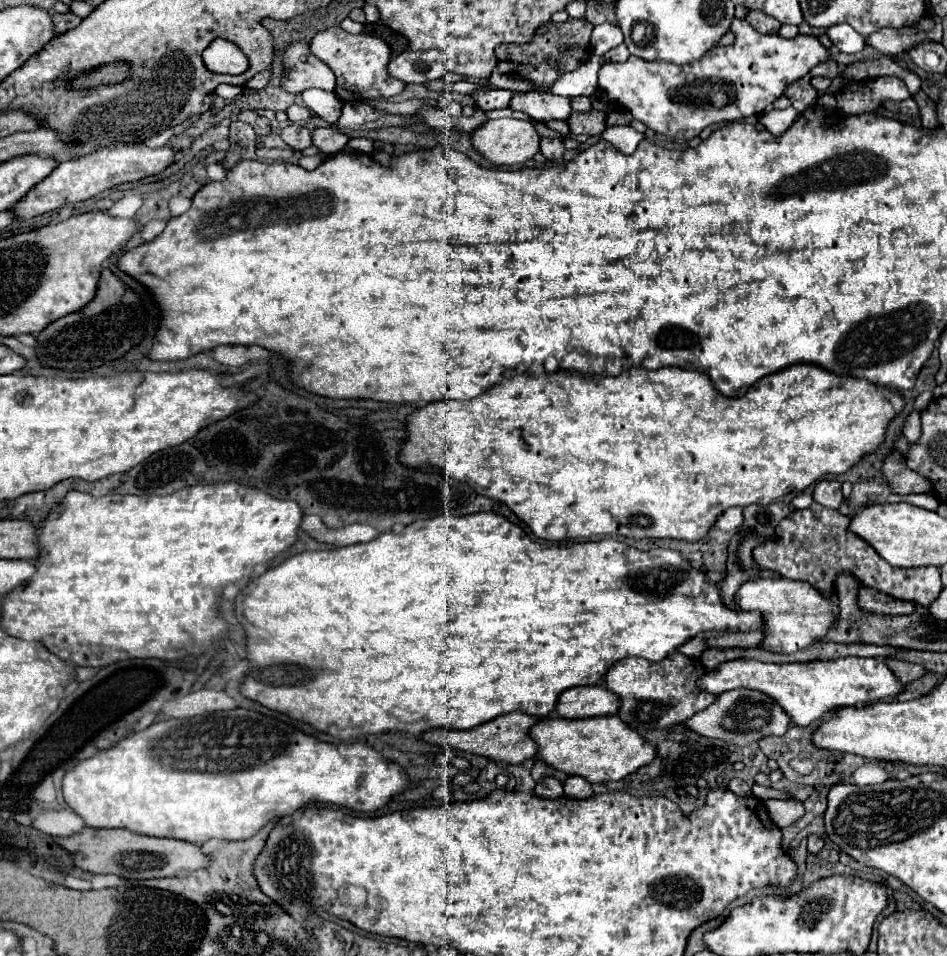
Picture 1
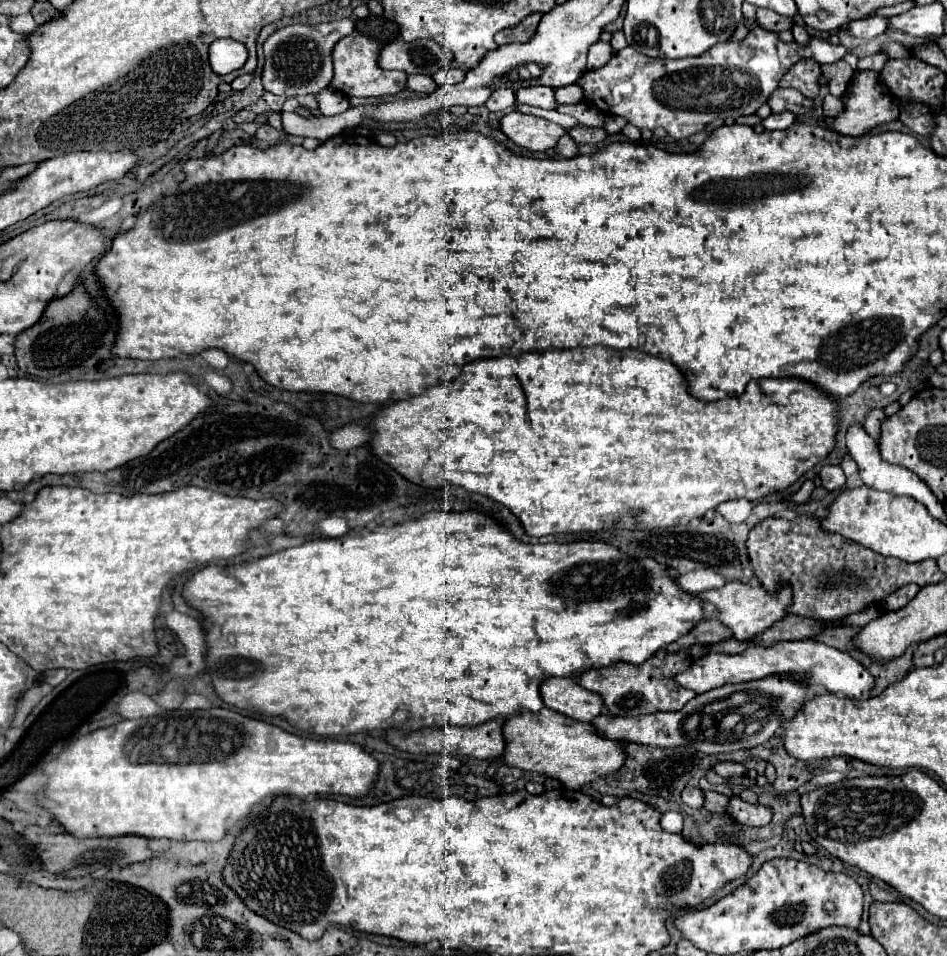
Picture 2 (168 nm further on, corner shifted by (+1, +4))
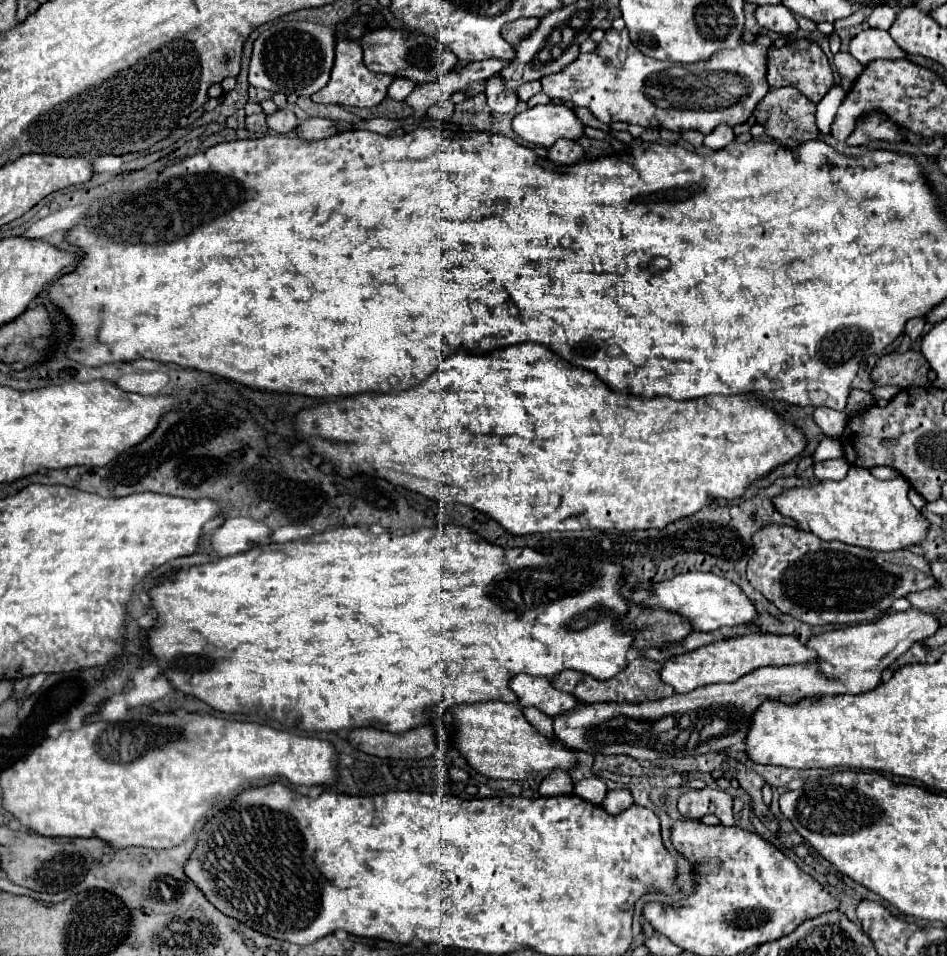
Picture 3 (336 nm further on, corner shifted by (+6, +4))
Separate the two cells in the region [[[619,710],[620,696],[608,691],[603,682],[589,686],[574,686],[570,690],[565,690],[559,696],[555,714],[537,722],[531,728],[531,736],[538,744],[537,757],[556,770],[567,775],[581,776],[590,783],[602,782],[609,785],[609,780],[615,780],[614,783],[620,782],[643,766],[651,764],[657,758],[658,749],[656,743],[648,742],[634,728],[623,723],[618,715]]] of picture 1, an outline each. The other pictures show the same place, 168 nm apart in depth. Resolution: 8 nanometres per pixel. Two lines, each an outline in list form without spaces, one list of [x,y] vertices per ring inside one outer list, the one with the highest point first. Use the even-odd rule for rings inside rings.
[[[604,683],[574,686],[559,696],[555,714],[561,718],[582,719],[619,713],[620,696],[608,691]]]
[[[552,714],[531,728],[531,736],[538,744],[537,757],[552,768],[567,775],[581,776],[590,783],[620,782],[657,758],[656,743],[648,742],[634,728],[620,720],[618,714],[593,718],[567,719]]]

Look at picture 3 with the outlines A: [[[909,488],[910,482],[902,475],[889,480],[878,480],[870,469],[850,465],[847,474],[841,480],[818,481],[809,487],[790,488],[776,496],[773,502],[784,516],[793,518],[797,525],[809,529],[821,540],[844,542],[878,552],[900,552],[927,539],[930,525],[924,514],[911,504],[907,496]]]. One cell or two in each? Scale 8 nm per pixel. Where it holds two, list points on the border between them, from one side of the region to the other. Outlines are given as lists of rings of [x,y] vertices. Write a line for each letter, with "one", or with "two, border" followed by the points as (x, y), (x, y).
A: one

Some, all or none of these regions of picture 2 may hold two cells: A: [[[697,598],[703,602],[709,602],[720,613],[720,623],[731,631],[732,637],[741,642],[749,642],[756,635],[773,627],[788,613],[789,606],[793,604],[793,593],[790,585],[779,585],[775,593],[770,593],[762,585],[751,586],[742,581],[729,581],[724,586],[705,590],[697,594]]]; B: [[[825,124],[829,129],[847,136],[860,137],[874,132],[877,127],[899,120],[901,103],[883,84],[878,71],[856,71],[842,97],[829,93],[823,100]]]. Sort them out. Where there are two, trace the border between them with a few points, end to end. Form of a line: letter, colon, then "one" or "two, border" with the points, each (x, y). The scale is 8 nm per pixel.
A: one
B: two, border (841, 97), (842, 110), (832, 118), (825, 118)

